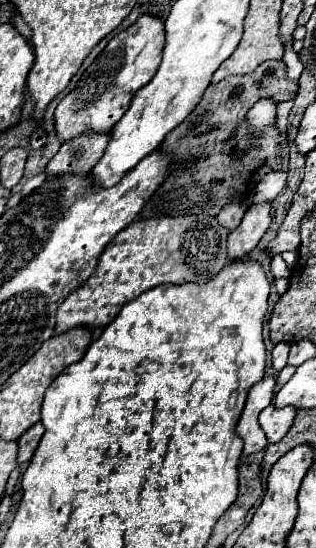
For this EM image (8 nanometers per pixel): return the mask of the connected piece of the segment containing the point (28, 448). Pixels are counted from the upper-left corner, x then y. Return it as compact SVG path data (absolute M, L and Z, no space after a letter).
M35 423L33 427L29 427L19 439L17 439L17 443L19 443L19 457L17 457L17 461L19 463L25 463L25 461L29 461L31 457L33 457L33 453L35 453L35 449L37 449L37 443L41 441L41 437L43 437L43 425L41 423Z

